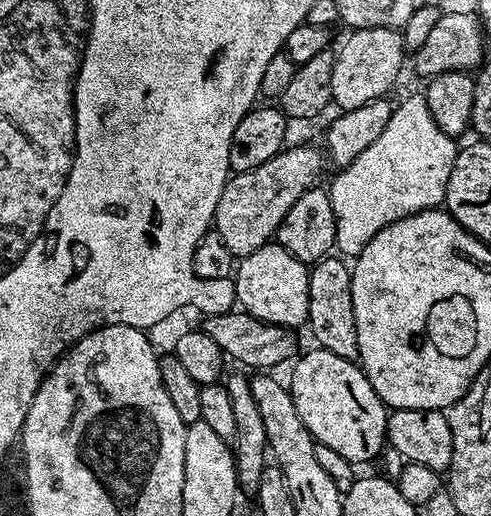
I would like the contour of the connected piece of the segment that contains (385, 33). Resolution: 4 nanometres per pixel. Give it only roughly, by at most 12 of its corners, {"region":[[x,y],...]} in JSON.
{"region":[[353,29],[336,48],[341,111],[388,96],[407,59],[400,30]]}

